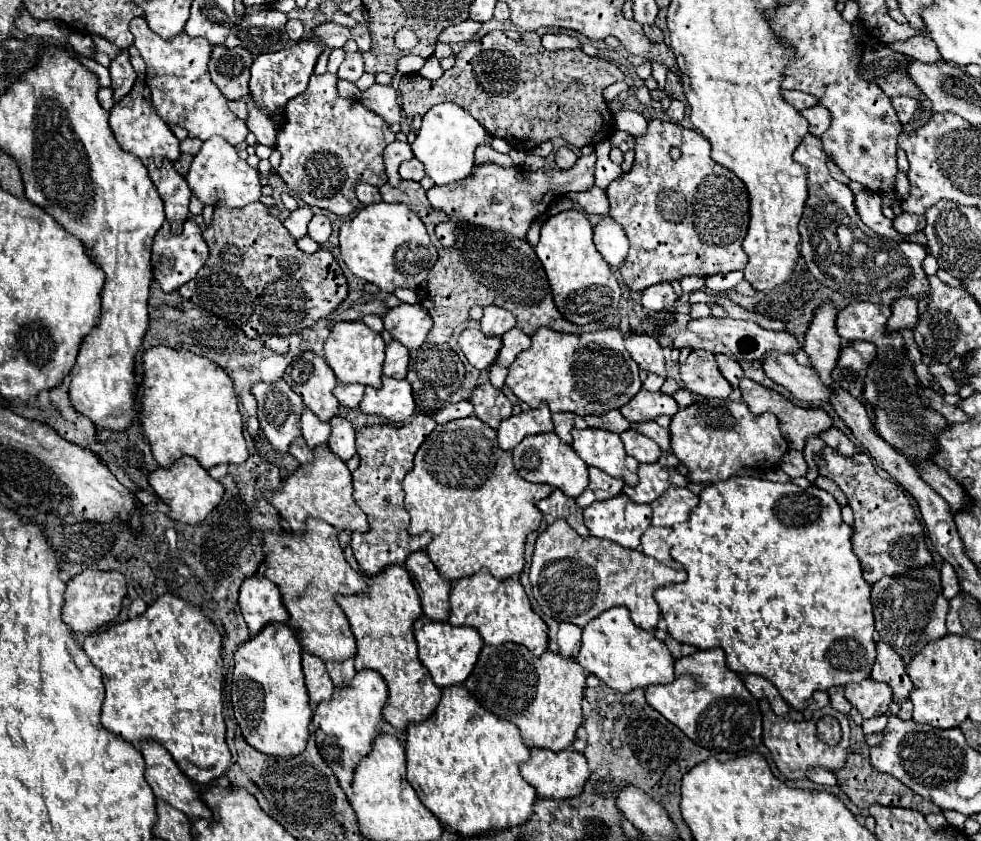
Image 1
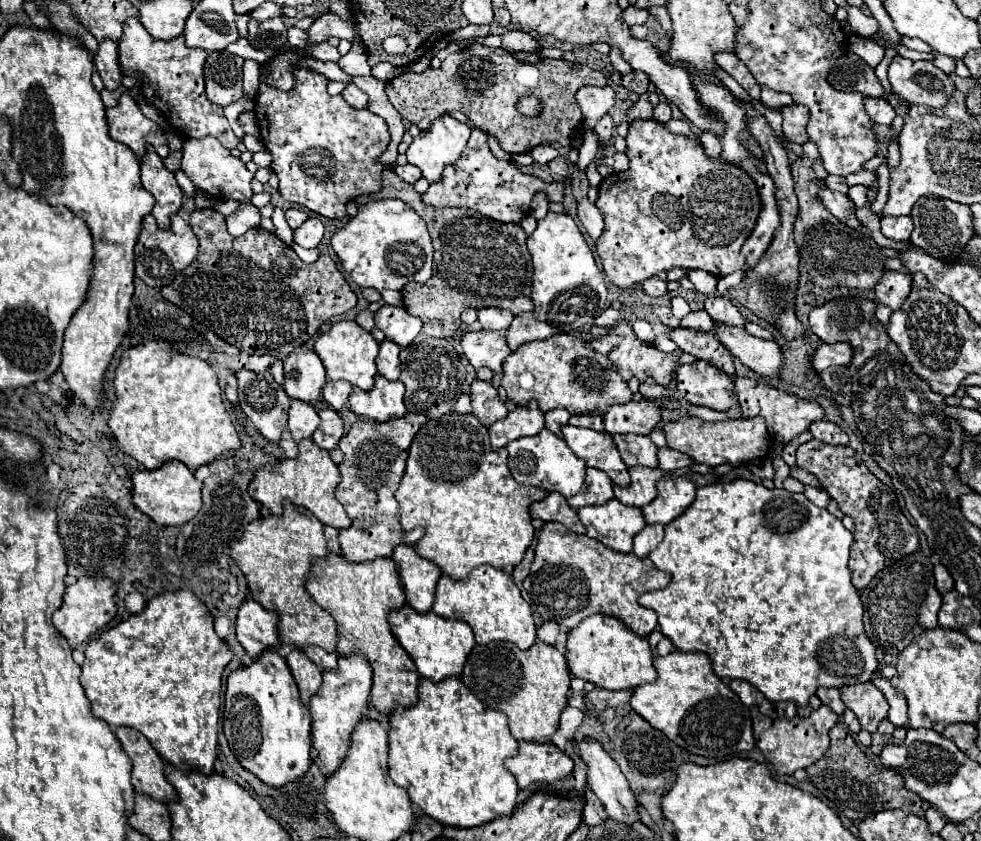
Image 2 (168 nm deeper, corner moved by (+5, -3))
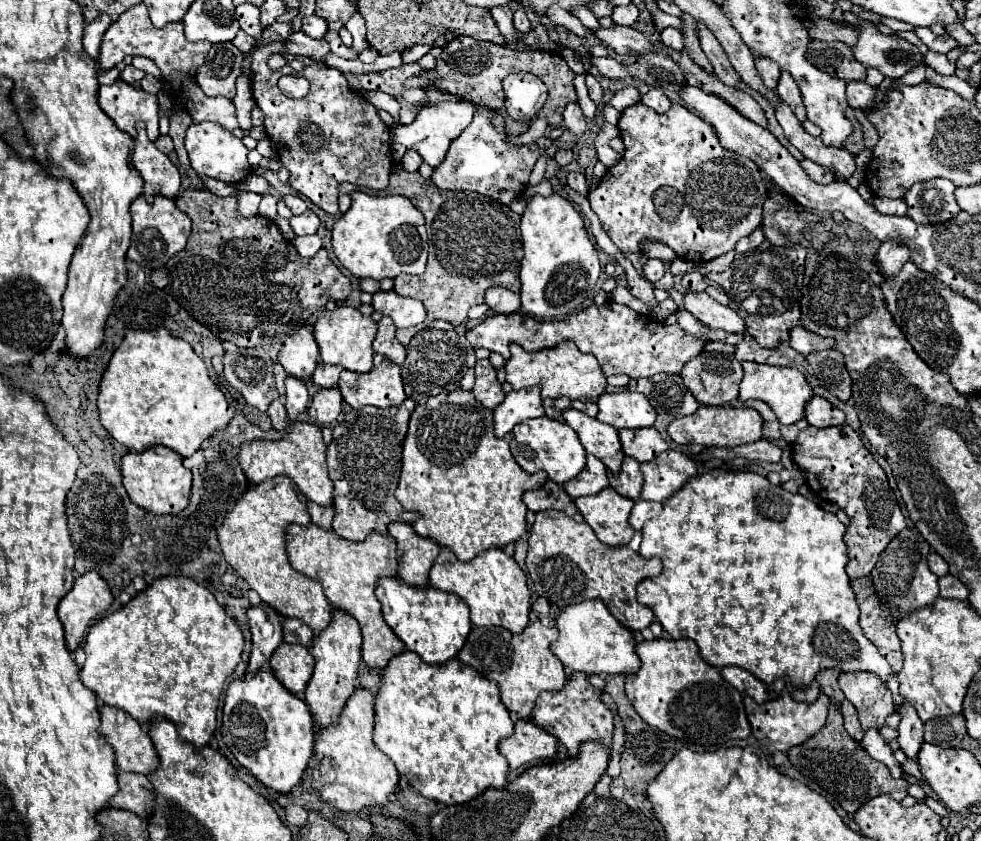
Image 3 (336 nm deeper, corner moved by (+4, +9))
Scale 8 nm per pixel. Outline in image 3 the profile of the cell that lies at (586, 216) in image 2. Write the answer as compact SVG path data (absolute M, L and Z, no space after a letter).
M570 172L570 174L566 176L566 182L568 182L568 186L574 188L582 198L588 198L590 188L588 188L588 182L586 182L584 174L580 174L580 172Z

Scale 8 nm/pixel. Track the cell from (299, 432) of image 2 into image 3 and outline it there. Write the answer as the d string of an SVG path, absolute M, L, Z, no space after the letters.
M294 376L286 378L286 412L290 420L304 418L310 404L310 394L306 390L306 384Z

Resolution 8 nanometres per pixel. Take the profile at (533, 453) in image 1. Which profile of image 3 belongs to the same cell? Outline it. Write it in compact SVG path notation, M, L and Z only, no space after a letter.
M548 416L526 420L514 426L512 436L514 436L510 442L512 456L530 474L544 470L552 482L566 484L568 480L576 478L586 466L586 450L582 448L576 432L564 422L550 420Z

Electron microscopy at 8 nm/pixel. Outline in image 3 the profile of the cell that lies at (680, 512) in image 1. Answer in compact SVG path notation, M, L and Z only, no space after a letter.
M666 450L654 460L644 462L640 468L644 474L644 488L640 498L662 504L674 496L692 474L698 472L696 462L678 450Z

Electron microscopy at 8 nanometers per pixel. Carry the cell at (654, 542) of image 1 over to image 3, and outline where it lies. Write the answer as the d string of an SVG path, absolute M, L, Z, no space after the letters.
M636 500L636 506L632 508L632 514L630 514L628 522L630 522L630 526L634 530L642 530L646 520L658 516L658 512L662 512L662 504L658 504L658 502L646 502L646 500Z

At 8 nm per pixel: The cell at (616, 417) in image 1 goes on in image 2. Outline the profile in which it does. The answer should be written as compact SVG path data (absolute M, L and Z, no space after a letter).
M571 416L569 424L571 426L581 426L581 428L591 428L591 430L603 432L603 418L601 416Z

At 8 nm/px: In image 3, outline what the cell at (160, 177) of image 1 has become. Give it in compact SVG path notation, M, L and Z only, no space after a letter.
M138 124L136 148L132 154L134 168L144 178L144 198L152 202L156 196L176 198L180 192L180 172L172 160L162 154L146 136L146 126Z

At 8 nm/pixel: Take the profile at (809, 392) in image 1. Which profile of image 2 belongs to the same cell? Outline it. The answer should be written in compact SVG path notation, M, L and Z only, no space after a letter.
M715 324L715 334L719 342L761 376L779 378L779 368L783 364L783 352L773 340L763 340L751 336L745 328Z

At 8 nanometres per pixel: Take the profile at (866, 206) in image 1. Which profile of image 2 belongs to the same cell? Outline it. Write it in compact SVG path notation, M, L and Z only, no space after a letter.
M823 188L823 192L819 192L819 196L821 196L821 202L825 204L825 208L833 216L837 216L841 222L849 224L851 228L861 228L861 224L855 218L855 206L847 196L843 196L839 192L833 192L829 188Z

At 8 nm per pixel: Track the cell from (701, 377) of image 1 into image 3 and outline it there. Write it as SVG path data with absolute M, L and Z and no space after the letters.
M702 352L684 364L680 376L700 404L726 406L738 398L742 366L734 354Z

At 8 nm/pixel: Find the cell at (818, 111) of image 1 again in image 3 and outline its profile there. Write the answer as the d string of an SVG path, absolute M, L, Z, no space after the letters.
M782 72L776 92L782 100L786 100L786 104L790 104L790 108L794 110L798 120L804 122L806 120L806 110L804 110L804 104L802 104L802 94L800 94L798 84L794 82L794 78L788 72Z

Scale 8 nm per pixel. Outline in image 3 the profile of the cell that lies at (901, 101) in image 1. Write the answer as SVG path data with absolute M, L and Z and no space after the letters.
M848 82L846 88L848 94L848 104L852 108L860 108L860 110L870 110L874 108L876 102L876 88L872 88L866 82Z

